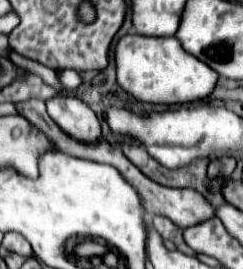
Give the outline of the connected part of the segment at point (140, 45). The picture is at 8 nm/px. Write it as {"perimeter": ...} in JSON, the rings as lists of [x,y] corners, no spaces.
{"perimeter":[[[129,33],[117,41],[115,69],[117,83],[129,95],[133,95],[137,101],[155,105],[177,105],[205,99],[219,79],[209,65],[183,51],[175,37],[145,37],[135,33]]]}

